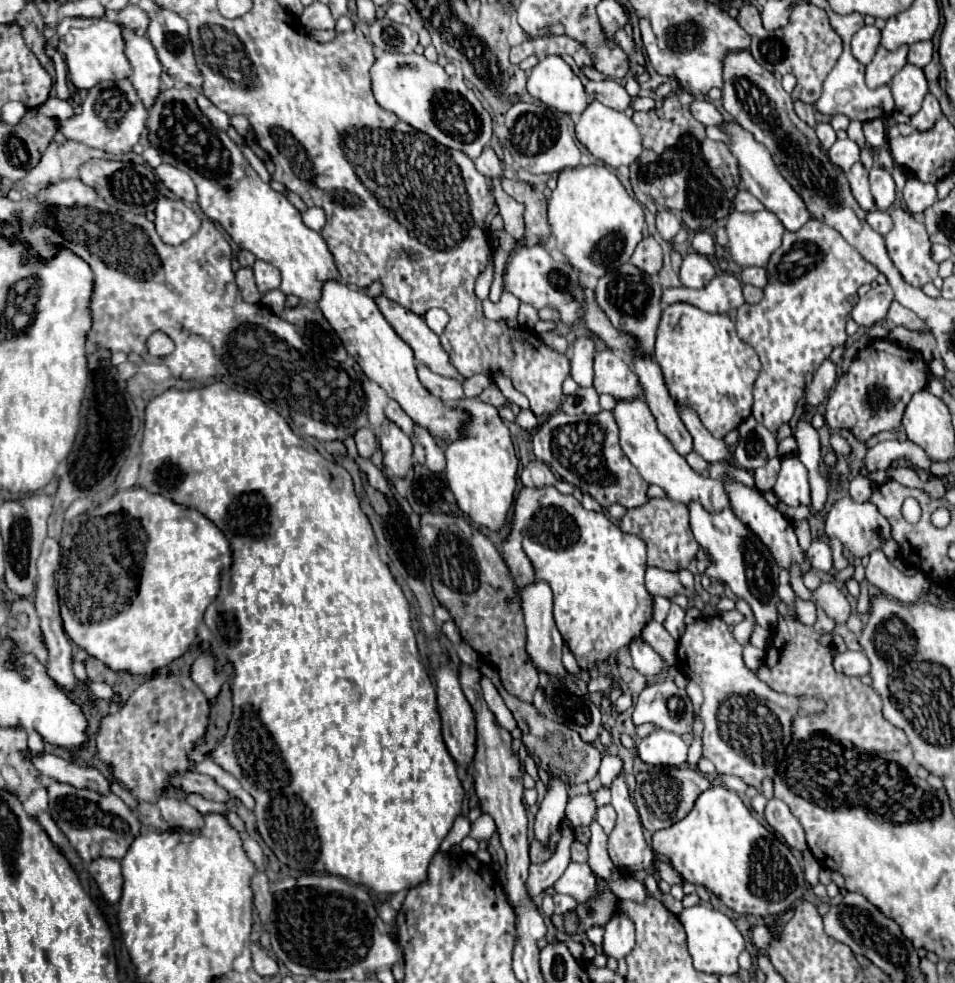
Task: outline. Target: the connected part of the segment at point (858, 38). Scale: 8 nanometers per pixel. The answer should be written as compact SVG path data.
M864 26L852 38L852 54L862 64L872 62L878 46L880 46L880 30L876 26Z

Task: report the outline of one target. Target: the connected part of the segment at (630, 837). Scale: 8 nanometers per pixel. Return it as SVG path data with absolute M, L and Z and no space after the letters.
M618 774L612 780L610 792L612 792L612 806L618 814L616 826L608 838L608 854L614 866L630 872L652 868L654 854L644 840L642 822L640 822L638 810L630 802L628 788L622 774Z

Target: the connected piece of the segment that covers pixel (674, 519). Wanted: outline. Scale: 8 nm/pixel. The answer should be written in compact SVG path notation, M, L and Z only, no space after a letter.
M652 498L644 506L630 508L626 516L620 520L620 528L628 534L636 534L648 546L648 566L664 568L670 572L678 572L688 568L688 564L696 558L698 542L690 534L688 510L684 504L674 502L670 498Z

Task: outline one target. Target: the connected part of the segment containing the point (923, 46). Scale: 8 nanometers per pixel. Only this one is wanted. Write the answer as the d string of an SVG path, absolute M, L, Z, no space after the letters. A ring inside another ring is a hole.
M930 40L916 42L916 44L910 46L910 52L908 52L908 62L910 64L924 68L930 60L932 60L932 42Z

